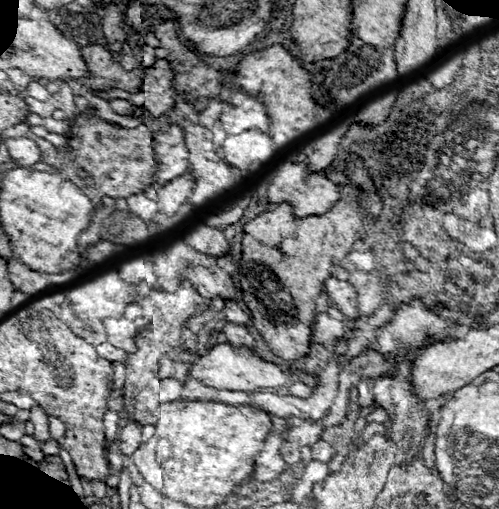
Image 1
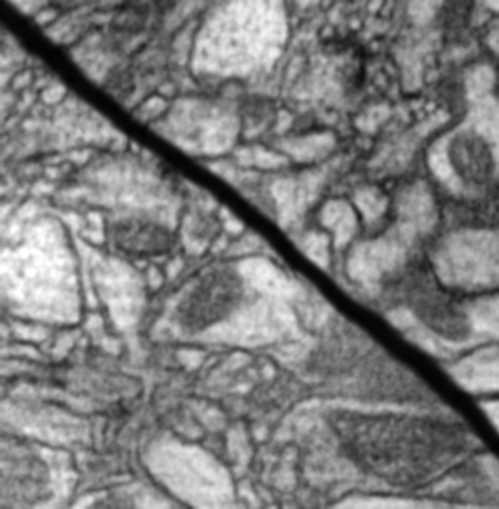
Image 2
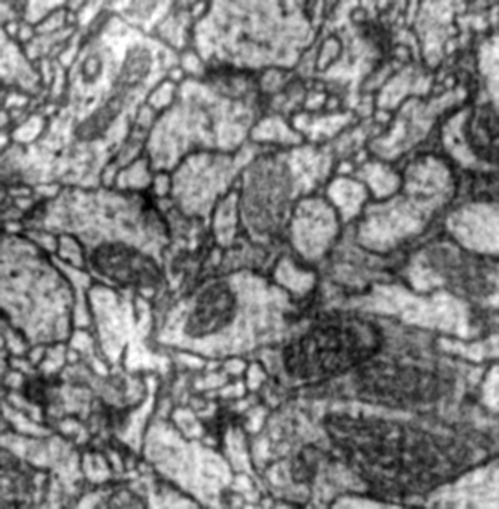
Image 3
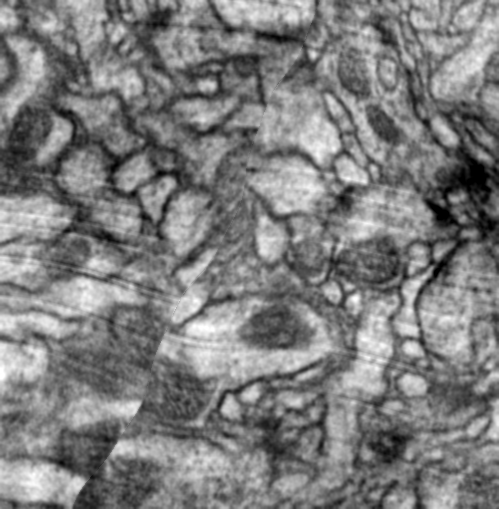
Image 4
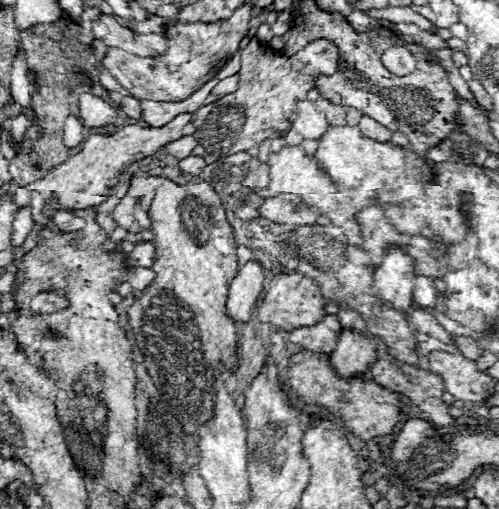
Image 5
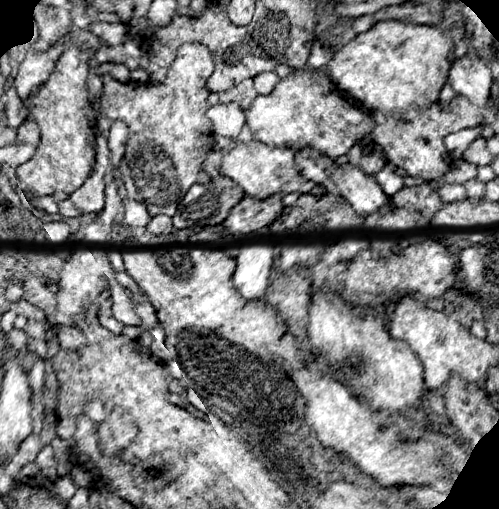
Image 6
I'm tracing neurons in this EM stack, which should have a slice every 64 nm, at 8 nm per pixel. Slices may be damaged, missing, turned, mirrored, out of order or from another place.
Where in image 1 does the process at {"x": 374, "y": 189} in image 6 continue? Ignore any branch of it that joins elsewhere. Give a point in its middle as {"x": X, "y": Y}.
{"x": 170, "y": 154}

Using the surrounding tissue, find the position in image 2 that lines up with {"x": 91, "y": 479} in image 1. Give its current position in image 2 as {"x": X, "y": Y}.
{"x": 4, "y": 148}

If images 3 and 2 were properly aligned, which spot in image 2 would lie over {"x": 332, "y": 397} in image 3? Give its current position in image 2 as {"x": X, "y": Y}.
{"x": 347, "y": 395}

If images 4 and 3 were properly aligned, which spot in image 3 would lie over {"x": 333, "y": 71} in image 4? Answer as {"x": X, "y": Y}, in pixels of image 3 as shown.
{"x": 157, "y": 59}

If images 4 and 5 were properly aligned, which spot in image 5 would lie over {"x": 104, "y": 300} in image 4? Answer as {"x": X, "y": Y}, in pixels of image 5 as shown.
{"x": 217, "y": 418}

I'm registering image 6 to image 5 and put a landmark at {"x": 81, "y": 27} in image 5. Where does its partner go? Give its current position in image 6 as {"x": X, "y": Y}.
{"x": 15, "y": 207}

